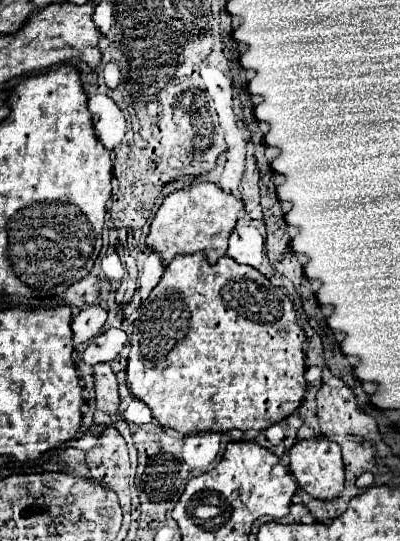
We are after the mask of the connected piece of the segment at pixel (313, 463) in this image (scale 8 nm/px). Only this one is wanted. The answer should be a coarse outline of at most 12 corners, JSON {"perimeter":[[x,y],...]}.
{"perimeter":[[299,440],[289,468],[301,490],[319,500],[343,492],[341,448]]}

